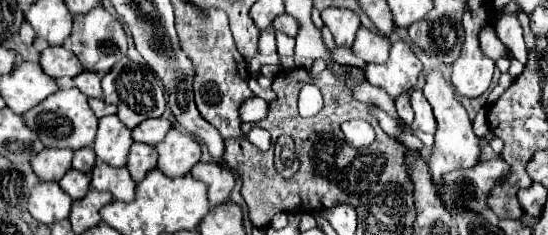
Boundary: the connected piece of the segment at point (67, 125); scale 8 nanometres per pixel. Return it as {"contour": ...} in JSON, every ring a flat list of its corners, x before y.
{"contour":[[59,88,55,94,45,98,45,102,33,106,33,110,27,110,23,118,25,124,37,132,43,146,47,148,81,150,93,144,97,132,97,118,87,106,87,96,81,94,77,88]]}

